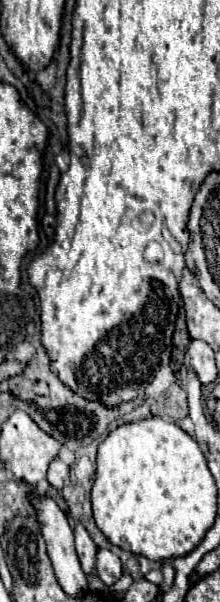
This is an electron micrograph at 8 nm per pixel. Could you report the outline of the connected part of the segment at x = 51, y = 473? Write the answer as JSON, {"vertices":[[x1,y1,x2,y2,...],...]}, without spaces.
{"vertices":[[55,458,51,464,49,464,49,470,47,470,47,480,53,488,61,490,65,484,69,484,69,466,63,464,59,458]]}

